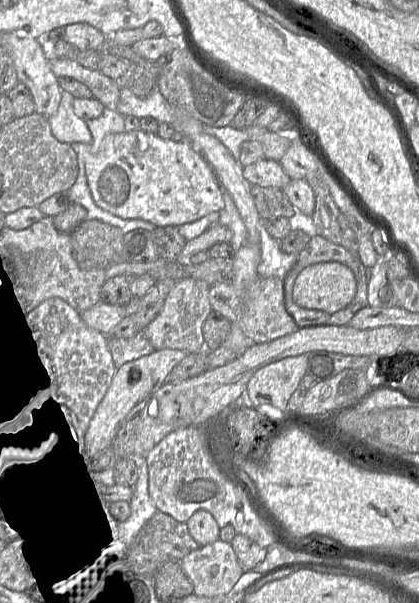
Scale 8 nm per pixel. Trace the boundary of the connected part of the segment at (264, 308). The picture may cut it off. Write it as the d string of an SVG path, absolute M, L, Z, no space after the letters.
M259 278L242 296L231 283L209 287L209 302L212 313L219 314L230 323L239 322L254 344L267 343L295 332L298 327L288 314L284 302L283 279Z

